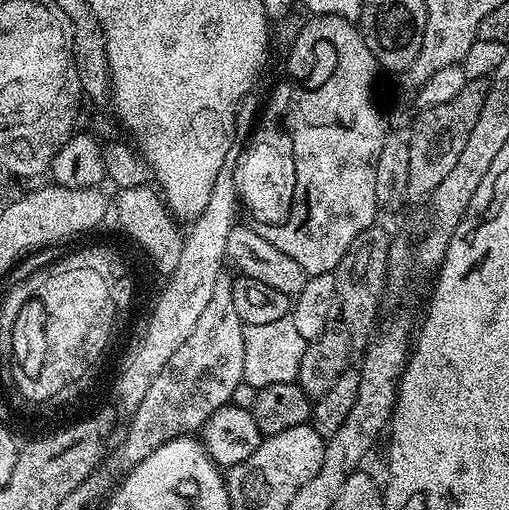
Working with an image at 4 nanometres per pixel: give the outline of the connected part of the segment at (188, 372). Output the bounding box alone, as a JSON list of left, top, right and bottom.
[116,275,244,470]

